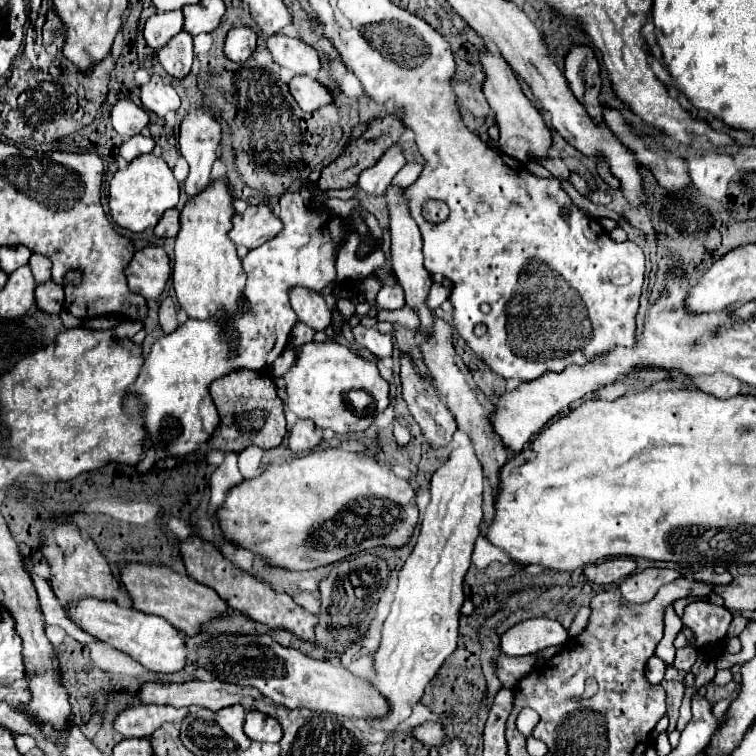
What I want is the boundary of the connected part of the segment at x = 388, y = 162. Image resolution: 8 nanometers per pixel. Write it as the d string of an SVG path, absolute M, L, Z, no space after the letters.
M393 145L385 151L385 155L373 167L361 171L357 187L367 195L381 197L385 183L389 183L389 179L393 179L403 165L405 165L405 159L401 155L401 147Z

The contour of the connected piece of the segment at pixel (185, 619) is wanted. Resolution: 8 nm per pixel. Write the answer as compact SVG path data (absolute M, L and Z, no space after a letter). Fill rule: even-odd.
M139 561L125 563L119 567L119 581L125 585L135 609L167 619L175 629L183 631L185 635L195 635L201 623L223 615L229 609L227 603L213 589L197 583L185 573L175 573L165 565L147 565Z

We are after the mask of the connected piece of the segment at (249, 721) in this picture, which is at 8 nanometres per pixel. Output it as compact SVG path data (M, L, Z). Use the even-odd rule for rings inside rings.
M249 709L245 717L245 735L253 741L277 743L281 739L281 725L275 717L259 709Z

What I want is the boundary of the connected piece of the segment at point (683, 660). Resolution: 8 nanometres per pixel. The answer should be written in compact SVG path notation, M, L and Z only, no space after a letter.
M687 645L687 647L683 647L683 649L677 651L675 661L673 661L671 667L673 667L675 671L687 673L687 671L691 671L691 667L693 667L693 663L695 663L695 657L697 657L697 651L695 651L691 645Z

